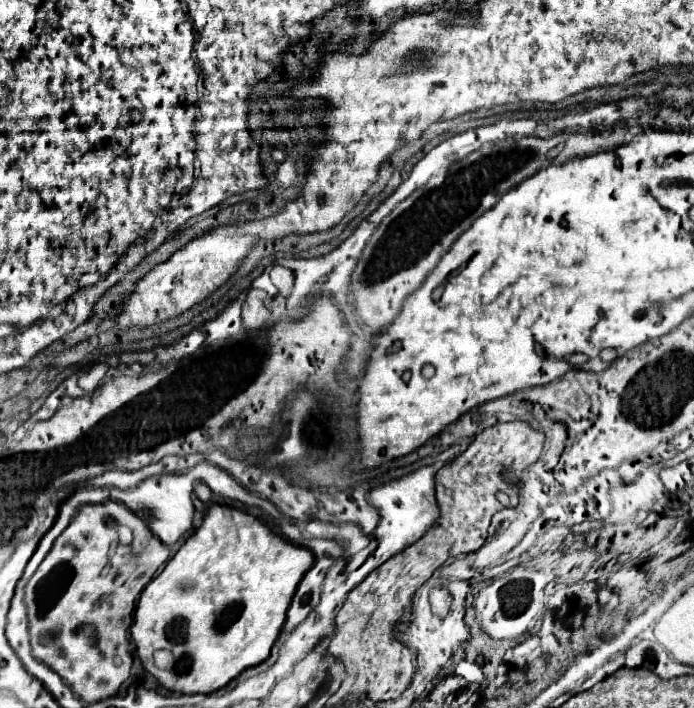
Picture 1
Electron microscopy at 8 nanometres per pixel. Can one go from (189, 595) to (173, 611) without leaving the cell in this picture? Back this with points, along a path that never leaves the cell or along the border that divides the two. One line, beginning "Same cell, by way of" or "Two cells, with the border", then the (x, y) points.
Same cell, by way of (182, 604)

